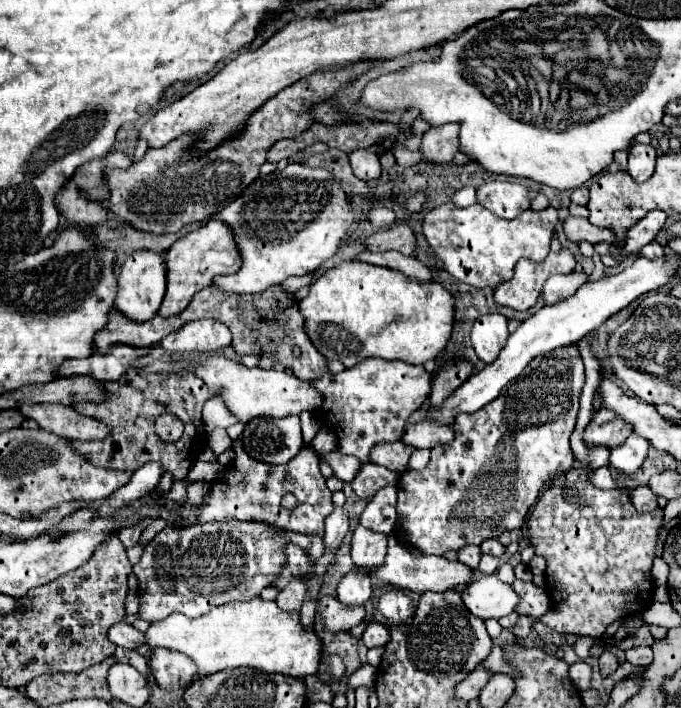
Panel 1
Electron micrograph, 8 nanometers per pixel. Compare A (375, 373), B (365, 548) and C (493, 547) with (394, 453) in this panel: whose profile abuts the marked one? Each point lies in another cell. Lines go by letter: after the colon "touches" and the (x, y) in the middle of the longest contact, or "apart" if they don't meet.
A: touches (379, 443)
B: apart
C: apart

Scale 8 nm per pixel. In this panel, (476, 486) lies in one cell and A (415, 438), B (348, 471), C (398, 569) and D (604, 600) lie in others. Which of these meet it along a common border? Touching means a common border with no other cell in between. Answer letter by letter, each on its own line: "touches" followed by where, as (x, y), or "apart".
A: touches (449, 441)
B: apart
C: touches (400, 540)
D: touches (544, 488)

